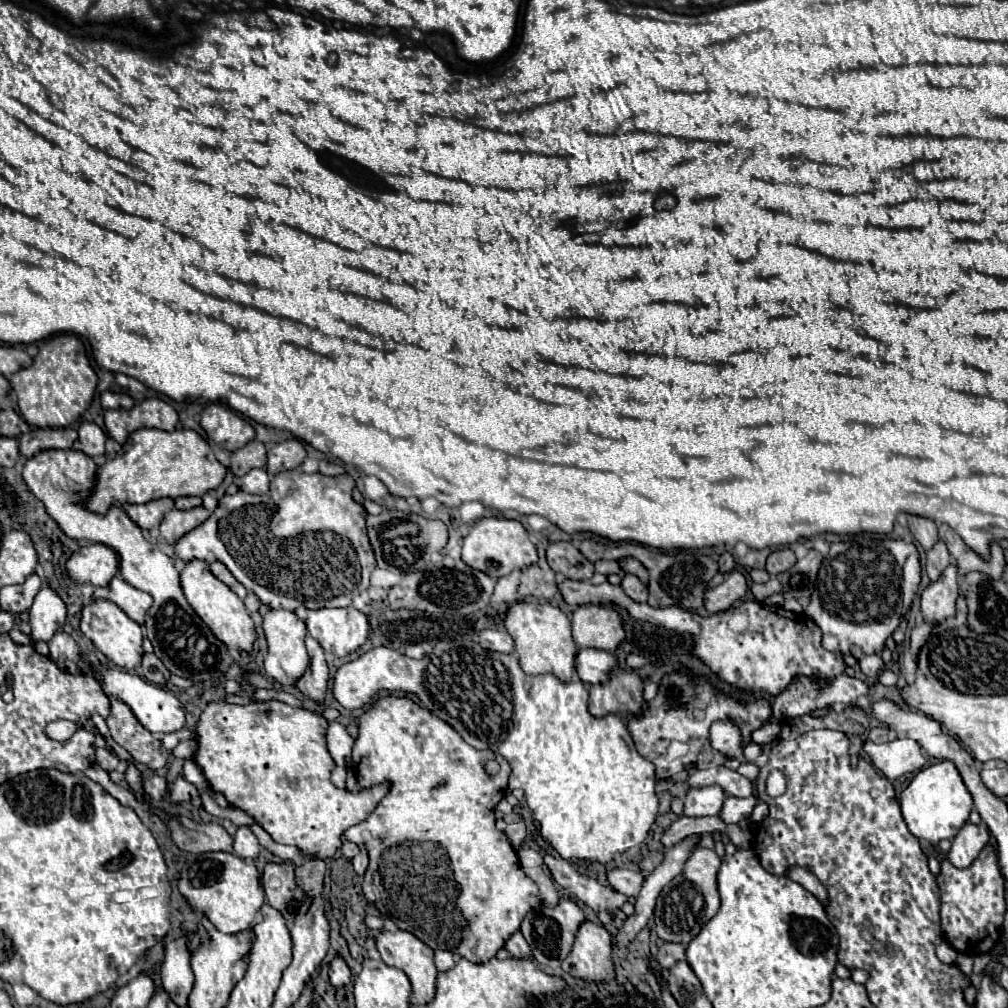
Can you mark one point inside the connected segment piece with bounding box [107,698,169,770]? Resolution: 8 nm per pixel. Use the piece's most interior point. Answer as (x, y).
(126, 730)

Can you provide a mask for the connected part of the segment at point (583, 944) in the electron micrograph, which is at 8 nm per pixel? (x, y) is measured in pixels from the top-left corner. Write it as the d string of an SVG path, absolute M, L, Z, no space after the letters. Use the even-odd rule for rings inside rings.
M585 920L579 926L573 950L563 962L563 970L589 984L611 982L615 978L611 952L613 948L609 932L601 924Z

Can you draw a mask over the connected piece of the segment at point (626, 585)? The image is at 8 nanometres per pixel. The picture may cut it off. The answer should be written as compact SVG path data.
M627 574L627 576L621 580L621 588L623 588L623 592L625 592L631 600L635 600L635 602L647 602L647 588L639 582L637 576Z

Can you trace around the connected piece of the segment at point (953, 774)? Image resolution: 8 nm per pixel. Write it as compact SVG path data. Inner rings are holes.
M943 760L929 768L923 768L911 780L911 784L901 792L899 804L901 804L903 820L909 828L909 832L915 838L927 840L933 846L945 838L947 840L955 838L955 834L961 830L961 826L969 820L969 814L973 808L971 794L967 792L955 764L949 760Z

